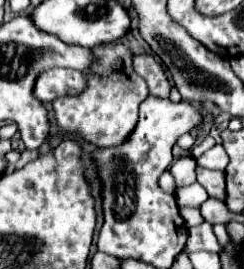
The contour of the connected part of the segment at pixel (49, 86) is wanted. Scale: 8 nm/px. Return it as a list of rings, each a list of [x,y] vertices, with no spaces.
[[[47,69],[35,79],[35,97],[45,105],[61,95],[75,95],[83,91],[85,77],[75,69]]]

